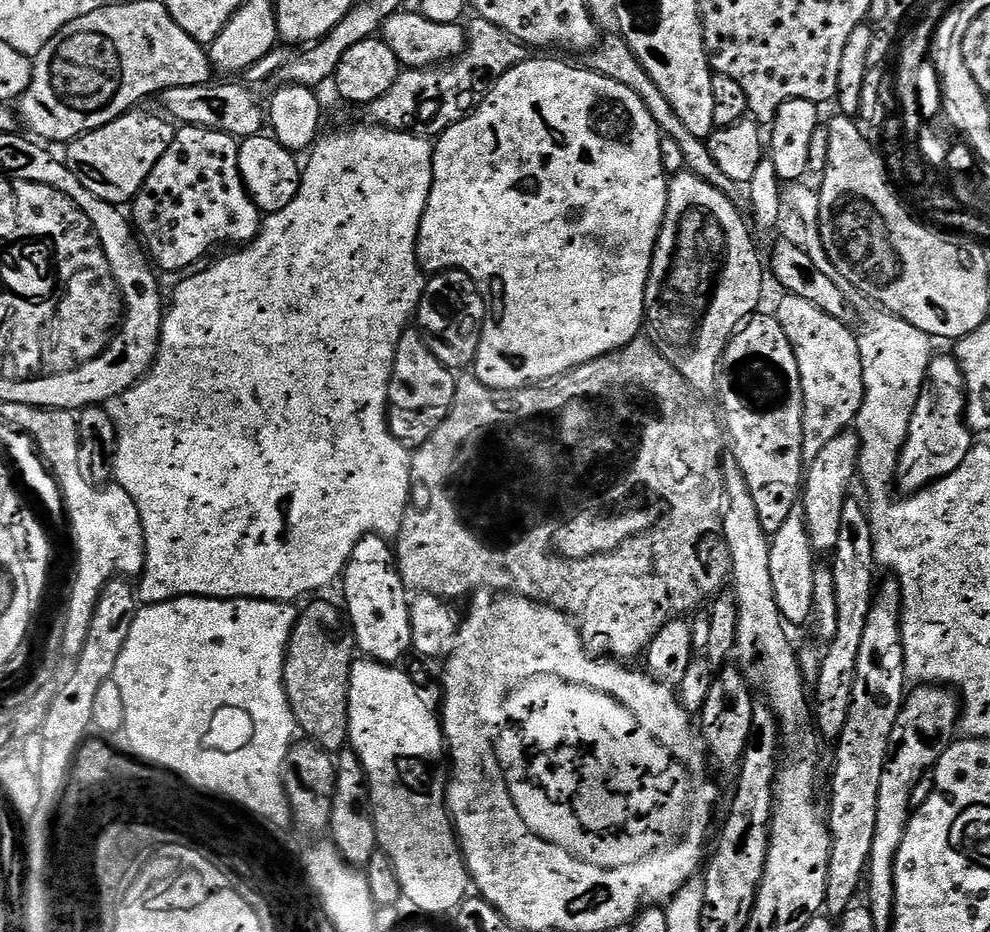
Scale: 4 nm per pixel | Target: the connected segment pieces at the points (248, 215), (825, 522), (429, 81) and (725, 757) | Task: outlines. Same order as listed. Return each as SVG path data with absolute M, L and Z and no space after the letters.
M184 126L170 142L170 150L158 158L158 166L150 170L150 178L131 205L130 220L161 273L183 273L215 244L229 240L236 244L232 246L247 246L260 235L262 213L242 182L239 153L240 141L230 134Z
M855 431L844 432L834 442L824 447L818 458L810 461L804 479L804 491L802 493L802 511L804 521L808 526L812 549L817 554L835 553L838 546L838 533L842 530L842 510L850 499L848 492L852 488L852 479L858 476L860 463L860 437Z
M479 18L473 19L473 24L470 23L466 28L466 47L464 53L461 54L459 60L453 60L447 66L440 67L430 67L430 68L410 68L404 71L401 71L399 78L394 82L394 86L390 86L390 90L386 90L386 94L382 94L382 98L378 98L372 104L367 105L366 112L368 112L367 119L369 121L375 122L381 128L392 128L395 132L406 132L413 127L412 123L420 116L420 108L427 106L431 100L452 100L455 96L461 96L462 99L468 100L471 96L476 96L475 98L483 98L492 91L492 88L497 84L500 79L507 74L510 70L514 70L514 66L518 66L523 60L529 59L530 49L528 45L523 44L521 40L515 40L510 34L506 34L506 30L502 30L502 26L494 26L494 22L486 22Z
M723 667L719 671L710 690L708 707L702 713L704 719L702 740L713 761L716 759L722 767L736 770L743 763L744 752L748 749L748 742L752 738L754 690L748 685L748 679L740 672L739 667L730 667Z

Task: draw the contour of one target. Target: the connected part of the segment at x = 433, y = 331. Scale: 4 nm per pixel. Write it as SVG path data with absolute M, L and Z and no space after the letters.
M458 270L438 272L425 283L424 296L420 299L418 309L418 328L424 341L430 346L434 358L438 358L438 362L442 362L446 367L468 370L475 365L485 319L484 300L470 274Z

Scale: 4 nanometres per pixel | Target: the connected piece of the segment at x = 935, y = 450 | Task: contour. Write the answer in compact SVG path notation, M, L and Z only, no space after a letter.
M933 355L932 364L928 367L928 376L924 380L924 388L920 391L920 397L916 403L916 409L912 415L912 421L908 423L908 441L904 444L904 451L900 453L900 465L896 470L898 488L904 494L915 494L929 484L941 480L944 476L954 474L962 462L971 454L974 447L974 433L968 426L966 416L966 381L964 371L960 368L955 355Z

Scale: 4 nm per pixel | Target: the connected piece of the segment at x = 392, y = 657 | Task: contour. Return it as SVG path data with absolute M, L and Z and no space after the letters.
M367 535L358 542L358 546L351 552L351 558L344 569L342 585L344 584L344 603L346 614L356 637L357 649L367 659L377 660L379 664L399 665L400 659L407 652L413 651L410 609L411 601L408 589L401 580L399 569L395 564L395 553L391 543L380 535Z

